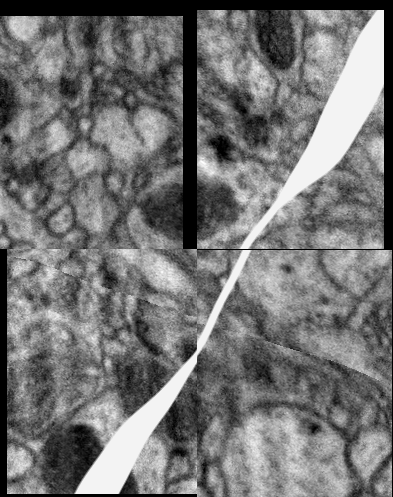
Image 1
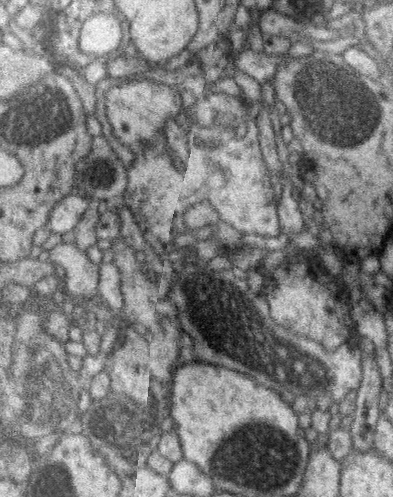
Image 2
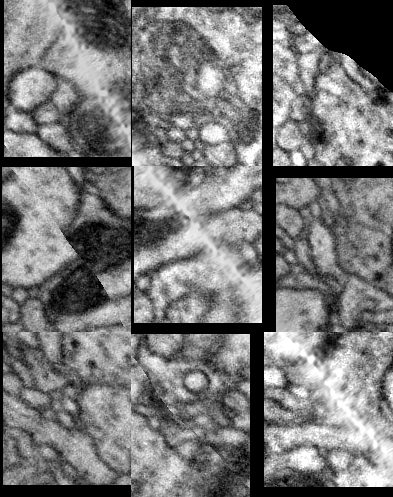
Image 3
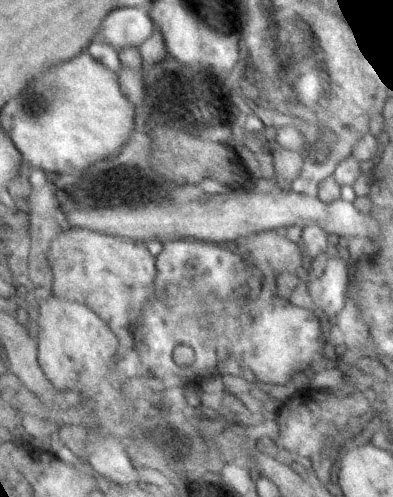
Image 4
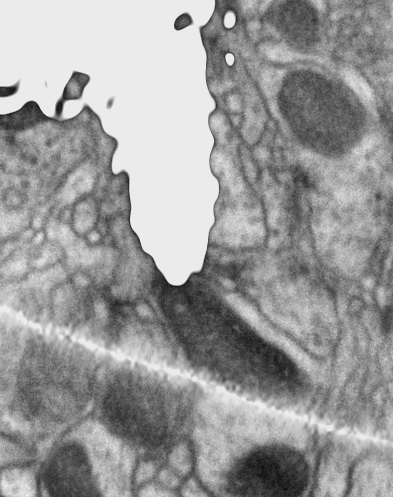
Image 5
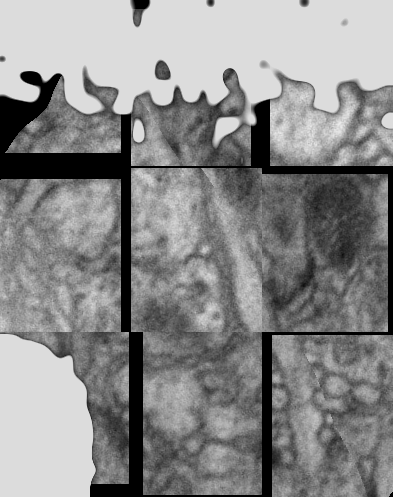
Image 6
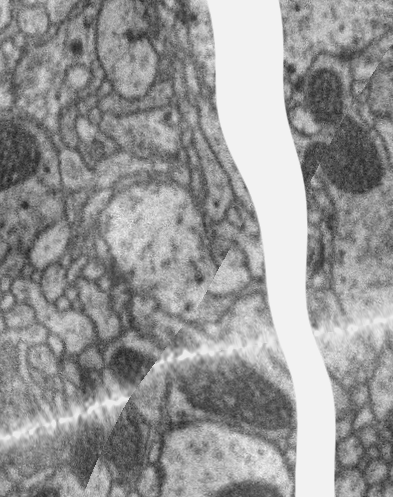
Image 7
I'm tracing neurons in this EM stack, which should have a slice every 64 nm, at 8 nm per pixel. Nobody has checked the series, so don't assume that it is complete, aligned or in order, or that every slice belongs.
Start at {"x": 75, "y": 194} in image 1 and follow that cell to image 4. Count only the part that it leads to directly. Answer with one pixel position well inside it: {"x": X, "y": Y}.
{"x": 273, "y": 254}

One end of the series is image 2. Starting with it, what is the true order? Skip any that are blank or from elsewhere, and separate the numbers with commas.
2, 5, 7, 3, 4, 6, 1

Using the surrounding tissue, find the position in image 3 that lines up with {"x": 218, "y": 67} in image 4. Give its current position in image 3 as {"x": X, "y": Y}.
{"x": 120, "y": 81}

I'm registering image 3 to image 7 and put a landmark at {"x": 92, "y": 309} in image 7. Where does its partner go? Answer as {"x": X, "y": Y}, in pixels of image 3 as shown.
{"x": 233, "y": 213}

